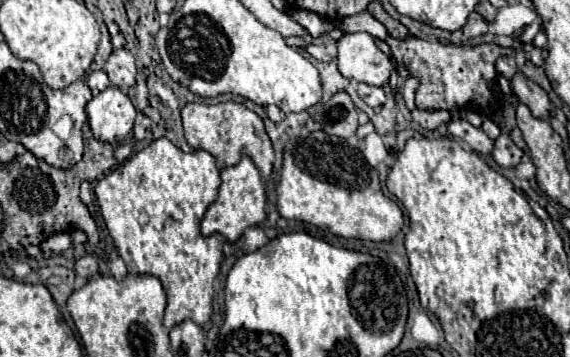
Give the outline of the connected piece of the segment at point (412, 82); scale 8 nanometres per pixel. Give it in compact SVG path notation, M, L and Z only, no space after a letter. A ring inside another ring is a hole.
M411 76L406 79L403 89L403 99L409 111L413 111L413 109L415 109L415 103L413 103L413 93L415 93L417 87L419 87L419 79L417 79L417 77Z

